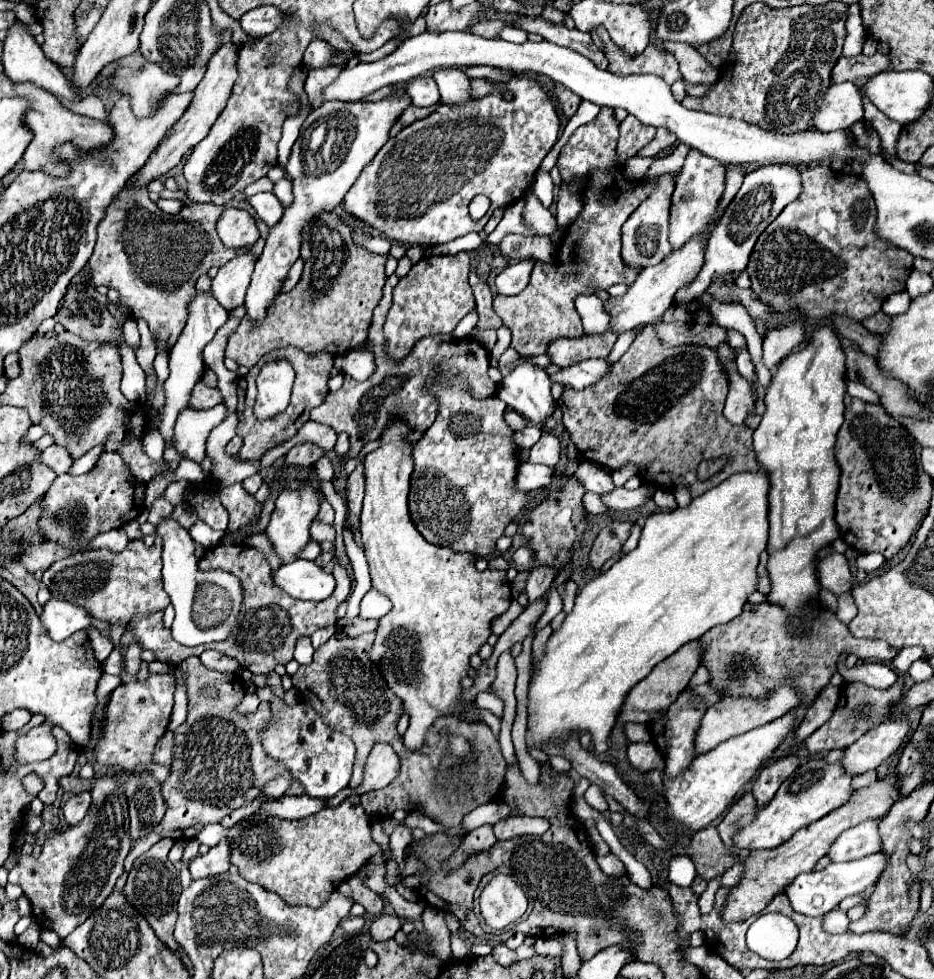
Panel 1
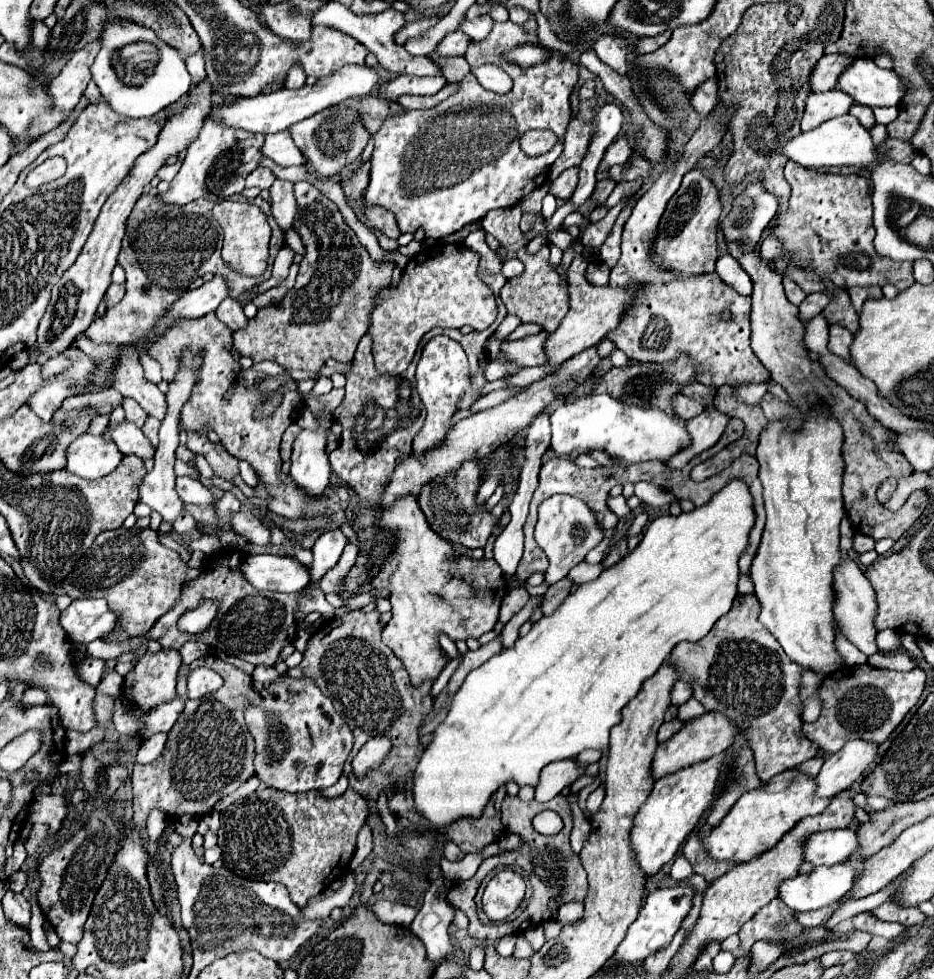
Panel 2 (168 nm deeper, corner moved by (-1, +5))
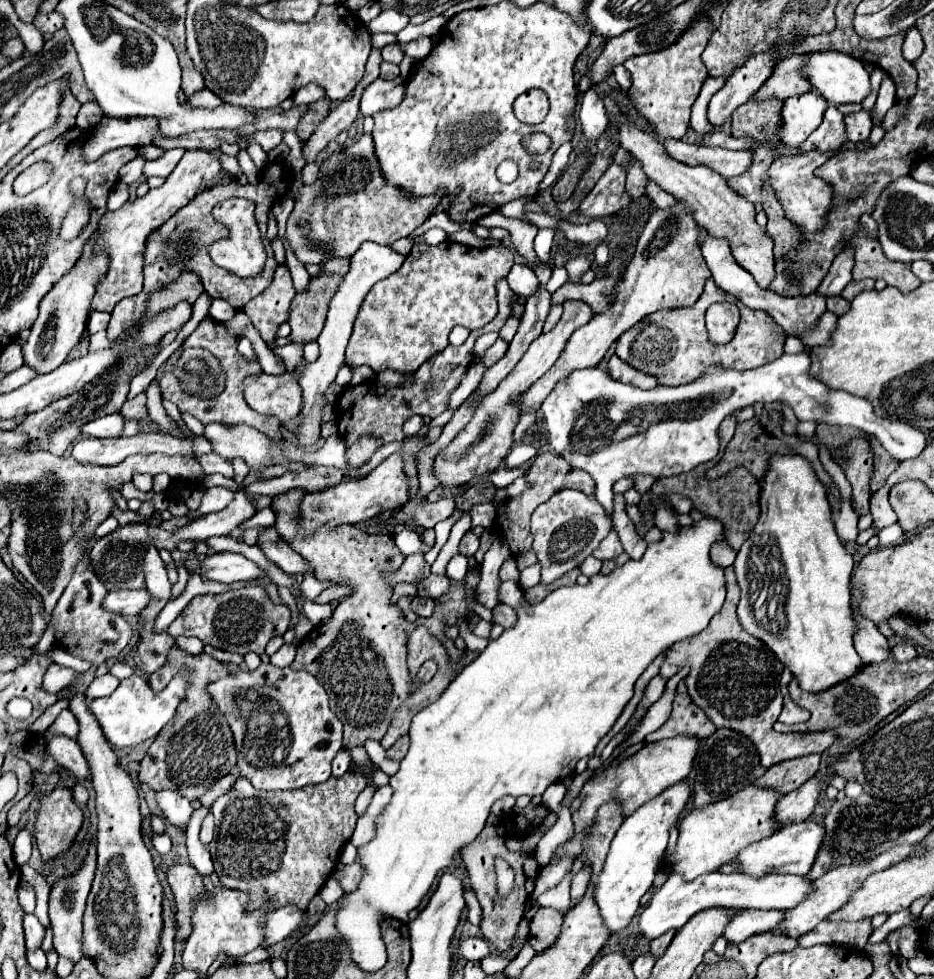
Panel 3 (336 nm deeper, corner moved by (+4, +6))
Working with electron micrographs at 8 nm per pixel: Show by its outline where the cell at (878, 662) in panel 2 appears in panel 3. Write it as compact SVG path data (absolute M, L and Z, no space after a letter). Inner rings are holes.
M900 642L892 648L892 654L898 662L908 662L908 660L916 658L916 648L912 642Z

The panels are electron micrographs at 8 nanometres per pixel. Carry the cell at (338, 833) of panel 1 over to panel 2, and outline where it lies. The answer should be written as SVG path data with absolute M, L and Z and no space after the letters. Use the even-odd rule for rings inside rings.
M263 789L247 799L235 801L221 813L221 827L217 833L219 847L223 851L221 859L225 867L229 867L239 877L283 883L289 889L291 901L299 907L305 907L311 897L319 895L333 881L339 881L347 873L349 863L355 855L357 833L365 825L367 815L367 801L353 789L347 789L341 797L335 799L325 799L317 795L317 791L291 795L277 789Z

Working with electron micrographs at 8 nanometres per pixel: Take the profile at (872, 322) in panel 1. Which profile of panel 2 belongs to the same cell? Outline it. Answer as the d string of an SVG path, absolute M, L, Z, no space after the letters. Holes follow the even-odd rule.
M853 287L853 289L849 289L849 295L851 295L853 307L855 307L857 313L861 313L865 301L869 301L869 299L881 299L883 297L879 287Z

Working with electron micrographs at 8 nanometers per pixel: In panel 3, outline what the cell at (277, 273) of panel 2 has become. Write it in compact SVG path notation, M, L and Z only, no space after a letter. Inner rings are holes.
M362 134L346 150L330 154L314 184L304 184L300 198L286 224L286 236L302 264L320 264L328 258L352 258L362 242L372 240L378 244L394 244L398 238L412 234L422 226L444 198L444 190L424 198L412 198L396 186L388 186L376 162L374 142L370 134Z

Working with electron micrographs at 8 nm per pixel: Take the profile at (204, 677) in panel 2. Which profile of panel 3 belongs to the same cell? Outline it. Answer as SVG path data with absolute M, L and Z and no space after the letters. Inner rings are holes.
M180 672L176 678L172 678L168 688L154 694L148 682L140 674L132 674L130 678L122 680L120 686L110 696L94 698L88 710L96 716L100 728L104 730L104 738L110 742L110 746L126 748L126 746L134 746L148 738L158 736L158 732L172 720L180 700L184 698L186 686L188 686L188 680Z

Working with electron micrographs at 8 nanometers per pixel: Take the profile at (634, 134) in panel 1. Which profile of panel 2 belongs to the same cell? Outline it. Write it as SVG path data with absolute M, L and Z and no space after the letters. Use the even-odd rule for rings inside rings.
M619 135L605 151L605 155L598 166L597 173L608 171L612 166L624 164L633 153L633 147L629 144L627 135Z

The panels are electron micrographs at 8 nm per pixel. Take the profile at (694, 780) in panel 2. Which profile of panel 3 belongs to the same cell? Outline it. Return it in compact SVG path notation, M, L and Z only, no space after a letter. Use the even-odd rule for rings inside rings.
M678 782L662 794L658 794L656 798L652 798L650 802L646 802L644 806L640 806L618 828L610 844L602 872L594 878L594 900L610 934L618 934L632 922L640 906L640 898L648 892L656 872L662 866L662 858L668 846L668 830L678 822L688 798L690 786L686 782Z

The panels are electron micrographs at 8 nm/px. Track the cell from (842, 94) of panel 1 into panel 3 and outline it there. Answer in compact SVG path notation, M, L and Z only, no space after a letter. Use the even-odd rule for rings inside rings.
M816 90L786 98L778 130L780 142L788 148L800 146L800 142L804 142L820 126L826 106L828 102Z

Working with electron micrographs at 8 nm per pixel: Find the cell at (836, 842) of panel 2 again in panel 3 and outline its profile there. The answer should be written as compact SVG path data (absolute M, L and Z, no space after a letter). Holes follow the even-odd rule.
M812 820L792 824L788 828L778 830L776 834L754 842L752 846L746 846L736 858L732 858L730 864L738 868L738 872L748 874L752 878L762 878L766 874L800 874L806 876L810 866L816 860L816 854L820 850L820 842L824 840L824 828Z

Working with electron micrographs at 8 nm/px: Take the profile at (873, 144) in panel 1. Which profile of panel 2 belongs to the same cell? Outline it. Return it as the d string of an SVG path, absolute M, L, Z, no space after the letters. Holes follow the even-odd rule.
M853 105L853 107L849 109L849 113L851 113L853 117L857 117L859 123L861 123L865 129L873 129L873 127L875 127L875 117L873 117L873 111L871 111L869 107L865 107L865 105Z

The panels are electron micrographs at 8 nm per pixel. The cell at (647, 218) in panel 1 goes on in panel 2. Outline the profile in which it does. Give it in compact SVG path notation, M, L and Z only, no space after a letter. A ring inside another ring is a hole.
M709 113L685 145L683 155L667 169L663 169L655 183L647 189L647 193L641 195L641 199L635 203L633 213L623 227L621 259L611 269L609 285L635 287L637 303L625 313L621 325L611 331L607 339L611 339L629 359L637 361L663 363L667 359L675 359L679 353L689 353L693 359L699 361L697 379L703 385L739 387L741 383L763 383L769 379L769 371L751 351L751 297L737 295L715 273L679 277L675 271L659 269L651 261L653 239L657 237L657 223L667 207L667 201L679 189L683 175L691 171L701 157L705 157L719 145L723 133L725 123L715 113ZM723 311L729 311L731 317L723 319Z

